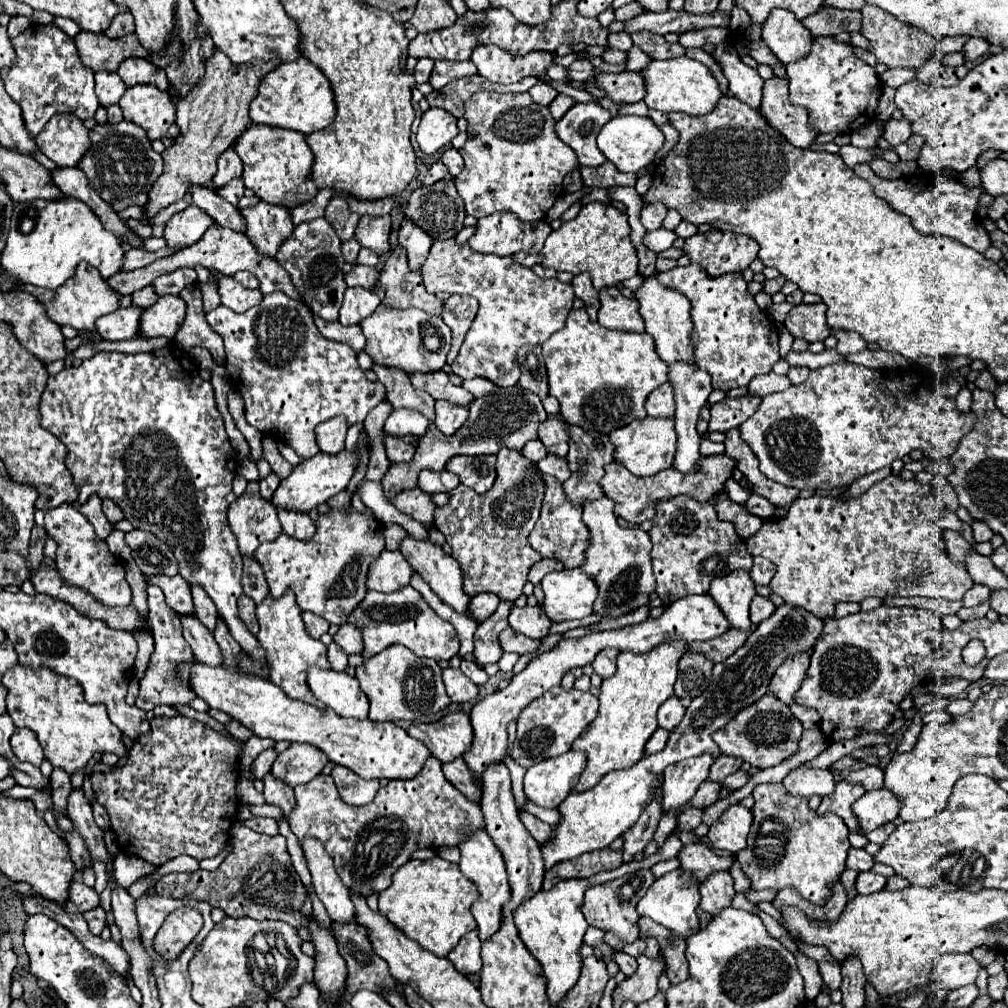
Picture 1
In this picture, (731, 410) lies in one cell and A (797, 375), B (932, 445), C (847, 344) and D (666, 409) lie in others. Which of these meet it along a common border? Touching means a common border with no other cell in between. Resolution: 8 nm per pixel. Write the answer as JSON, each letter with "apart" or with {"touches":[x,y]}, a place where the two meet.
{"A":"apart","B":{"touches":[752,414]},"C":"apart","D":"apart"}

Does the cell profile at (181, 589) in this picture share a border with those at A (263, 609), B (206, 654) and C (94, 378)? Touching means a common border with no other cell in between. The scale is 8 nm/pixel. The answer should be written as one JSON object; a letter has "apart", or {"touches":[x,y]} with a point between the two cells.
{"A":"apart","B":{"touches":[187,614]},"C":{"touches":[184,579]}}

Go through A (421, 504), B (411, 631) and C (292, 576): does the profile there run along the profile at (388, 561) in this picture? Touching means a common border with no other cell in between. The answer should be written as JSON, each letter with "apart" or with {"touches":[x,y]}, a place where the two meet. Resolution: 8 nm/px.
{"A":"apart","B":{"touches":[388,592]},"C":{"touches":[368,569]}}

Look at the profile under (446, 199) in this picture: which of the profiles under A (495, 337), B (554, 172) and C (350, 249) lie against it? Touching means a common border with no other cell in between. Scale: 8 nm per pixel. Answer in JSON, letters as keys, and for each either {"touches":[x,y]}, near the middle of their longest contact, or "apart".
{"A":{"touches":[444,239]},"B":{"touches":[460,196]},"C":"apart"}

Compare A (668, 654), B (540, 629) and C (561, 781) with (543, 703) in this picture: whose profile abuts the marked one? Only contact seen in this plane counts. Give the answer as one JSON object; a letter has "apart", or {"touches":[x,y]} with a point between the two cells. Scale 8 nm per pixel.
{"A":{"touches":[590,722]},"B":"apart","C":{"touches":[549,757]}}

